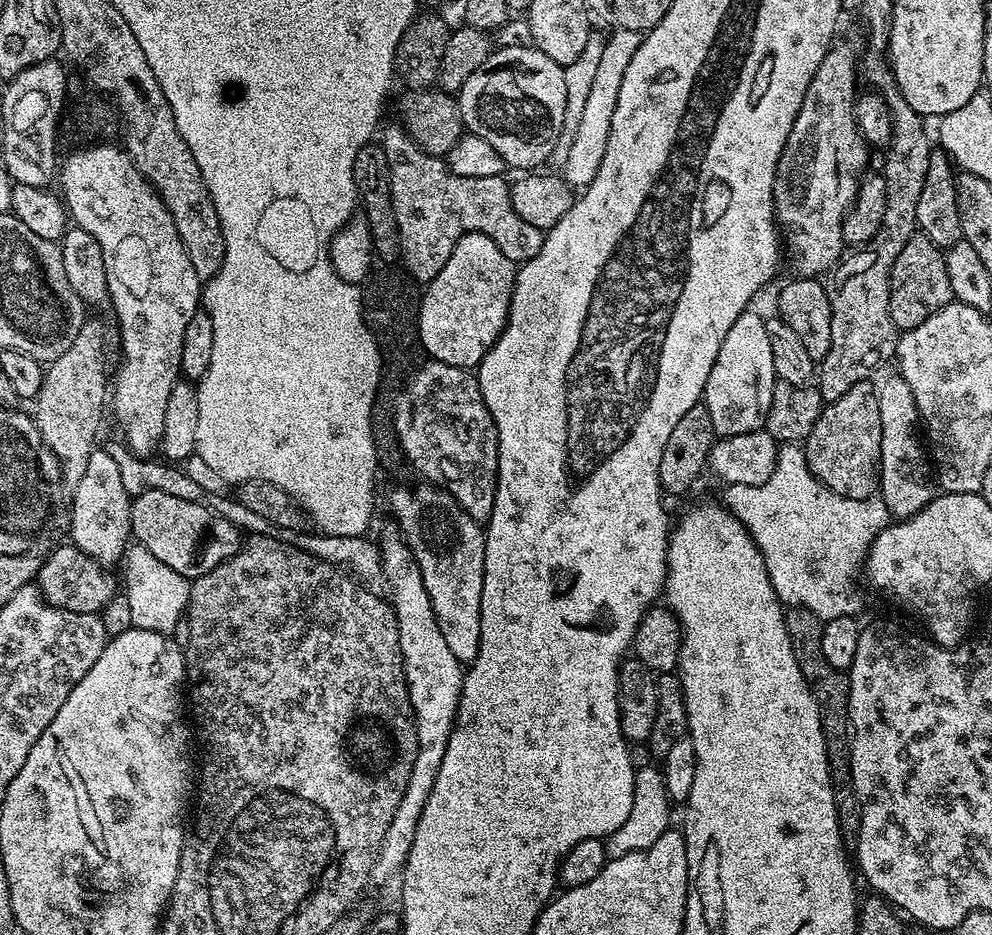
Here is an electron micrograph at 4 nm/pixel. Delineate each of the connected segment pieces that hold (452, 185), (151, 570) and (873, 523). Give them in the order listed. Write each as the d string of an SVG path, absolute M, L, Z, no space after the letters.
M395 127L385 130L382 147L390 170L394 218L398 218L400 260L412 280L427 286L446 265L456 243L471 232L486 234L517 266L542 250L545 233L514 214L508 193L510 184L503 175L466 178L454 174L441 157L431 156L410 139L403 127Z
M135 542L129 543L128 547L124 550L122 557L123 568L124 588L122 588L122 592L123 595L130 598L132 626L142 630L154 630L155 632L165 634L175 633L175 628L179 624L181 627L188 611L188 595L192 589L189 577L178 574L178 570L170 570L170 566L166 566L166 562L158 562L158 558L154 558L154 554L150 554L150 550L146 550L146 546Z
M784 442L777 447L774 474L770 474L770 478L766 478L766 482L762 482L758 486L730 484L723 490L725 491L724 497L722 497L723 503L726 505L728 511L733 512L743 522L744 529L751 534L753 542L758 546L758 550L766 562L766 574L770 574L770 582L774 586L774 590L778 594L781 604L787 606L789 609L805 608L806 610L810 610L810 614L814 614L821 622L842 616L859 617L861 615L860 596L855 592L856 576L858 580L864 567L864 560L868 557L868 551L874 542L874 538L878 538L881 530L888 527L890 521L893 519L890 510L886 506L886 502L880 495L867 496L859 500L858 498L846 498L842 494L830 490L810 470L810 466L806 462L806 454L804 453L803 447L796 442Z

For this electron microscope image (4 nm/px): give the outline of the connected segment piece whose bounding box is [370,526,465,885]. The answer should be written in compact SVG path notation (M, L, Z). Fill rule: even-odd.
M392 526L378 536L378 543L382 570L388 583L387 595L398 622L398 642L402 646L404 673L418 734L418 758L414 758L414 770L410 770L410 782L406 786L406 794L402 794L402 802L398 802L394 822L390 822L390 830L386 830L386 838L382 838L378 858L374 858L370 877L373 885L388 884L403 873L410 846L414 846L414 830L418 830L418 818L422 818L422 810L434 790L434 778L438 778L442 754L446 754L446 742L450 742L456 711L464 695L465 674L462 661L454 658L450 646L446 646L446 638L442 638L438 618L434 618L434 606L430 606L418 562L410 546Z

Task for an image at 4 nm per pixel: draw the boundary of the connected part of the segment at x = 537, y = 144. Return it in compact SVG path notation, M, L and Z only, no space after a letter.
M522 46L497 47L462 82L458 93L458 103L460 106L460 117L465 129L471 135L478 138L486 138L494 150L504 159L505 165L509 169L516 170L536 170L539 164L548 164L552 159L552 151L555 143L558 142L560 131L563 126L563 114L566 111L566 87L563 77L564 69L558 62L552 61L539 49L523 48Z

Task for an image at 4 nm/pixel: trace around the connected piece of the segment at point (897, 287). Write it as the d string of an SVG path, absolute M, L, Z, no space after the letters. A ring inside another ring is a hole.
M917 230L902 246L898 258L894 258L894 266L890 270L890 318L897 330L907 330L914 326L922 326L930 314L942 310L953 303L950 290L950 274L946 274L944 252L930 238Z

